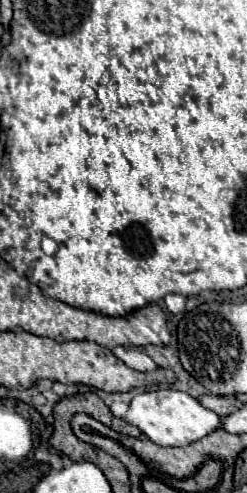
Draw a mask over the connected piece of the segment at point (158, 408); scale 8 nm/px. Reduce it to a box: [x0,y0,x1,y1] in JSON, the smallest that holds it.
[125,390,221,446]

